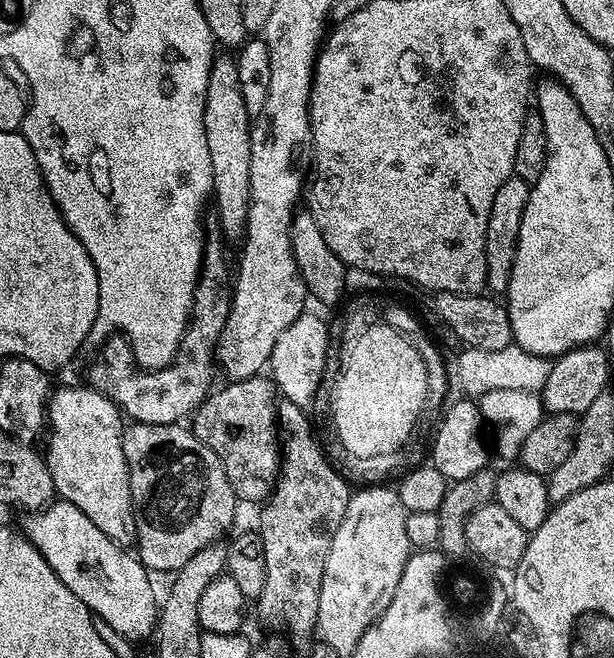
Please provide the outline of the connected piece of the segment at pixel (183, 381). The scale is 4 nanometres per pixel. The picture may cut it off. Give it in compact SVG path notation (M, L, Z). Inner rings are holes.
M192 308L192 318L180 349L176 351L176 359L167 368L148 370L148 380L156 380L156 424L179 424L185 419L184 415L187 417L190 410L208 399L213 387L212 364L214 368L216 347L220 345L220 336L231 309Z

